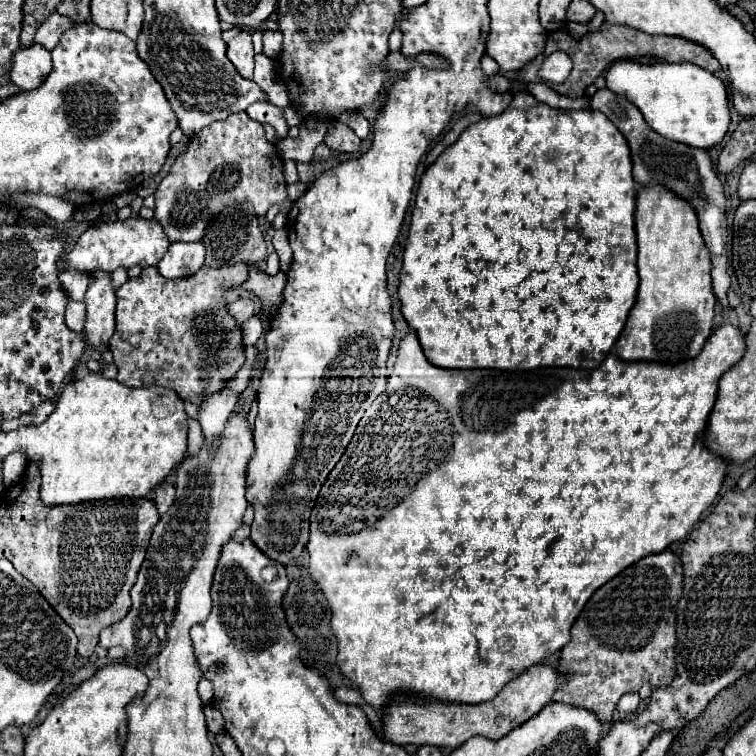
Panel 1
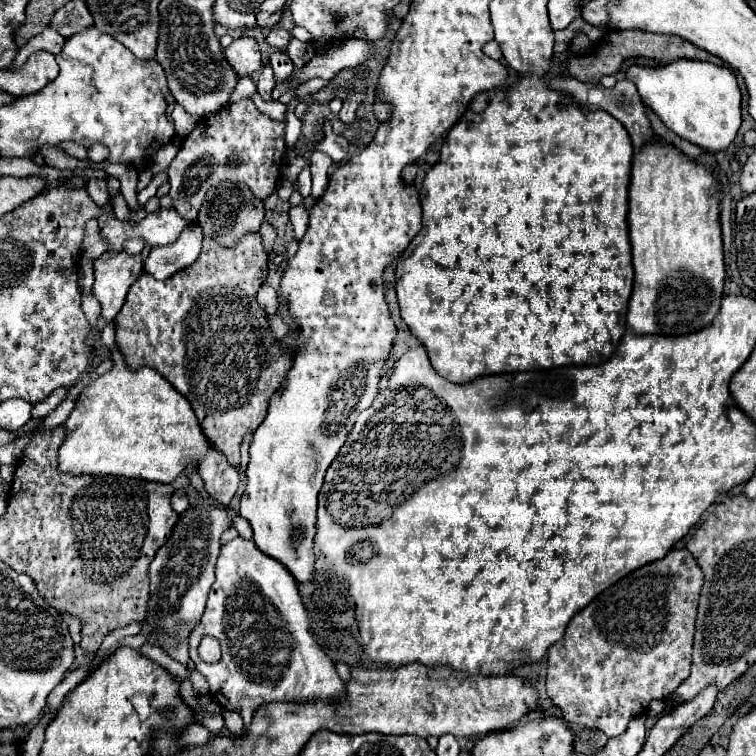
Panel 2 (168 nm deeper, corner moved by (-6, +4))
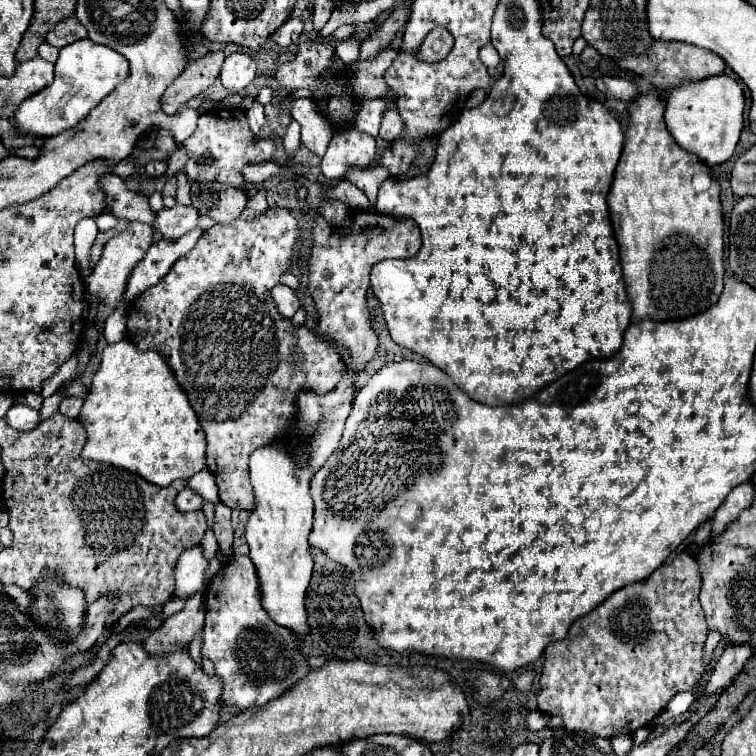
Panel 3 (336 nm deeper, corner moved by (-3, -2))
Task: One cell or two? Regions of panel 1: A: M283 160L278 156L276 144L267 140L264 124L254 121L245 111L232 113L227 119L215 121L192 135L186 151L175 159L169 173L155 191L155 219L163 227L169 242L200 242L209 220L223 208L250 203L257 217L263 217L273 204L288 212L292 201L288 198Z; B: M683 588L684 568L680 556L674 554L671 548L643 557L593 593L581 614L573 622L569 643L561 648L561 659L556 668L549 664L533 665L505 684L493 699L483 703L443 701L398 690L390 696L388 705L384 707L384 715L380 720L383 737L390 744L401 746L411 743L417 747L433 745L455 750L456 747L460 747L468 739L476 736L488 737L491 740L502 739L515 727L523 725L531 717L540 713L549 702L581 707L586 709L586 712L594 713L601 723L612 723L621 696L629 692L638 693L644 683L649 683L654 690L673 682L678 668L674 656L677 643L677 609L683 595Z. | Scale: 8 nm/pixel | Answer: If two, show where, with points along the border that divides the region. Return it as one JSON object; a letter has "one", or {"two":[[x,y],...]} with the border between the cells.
{"A":"one","B":{"two":[[556,668],[565,680],[551,695],[552,701]]}}

